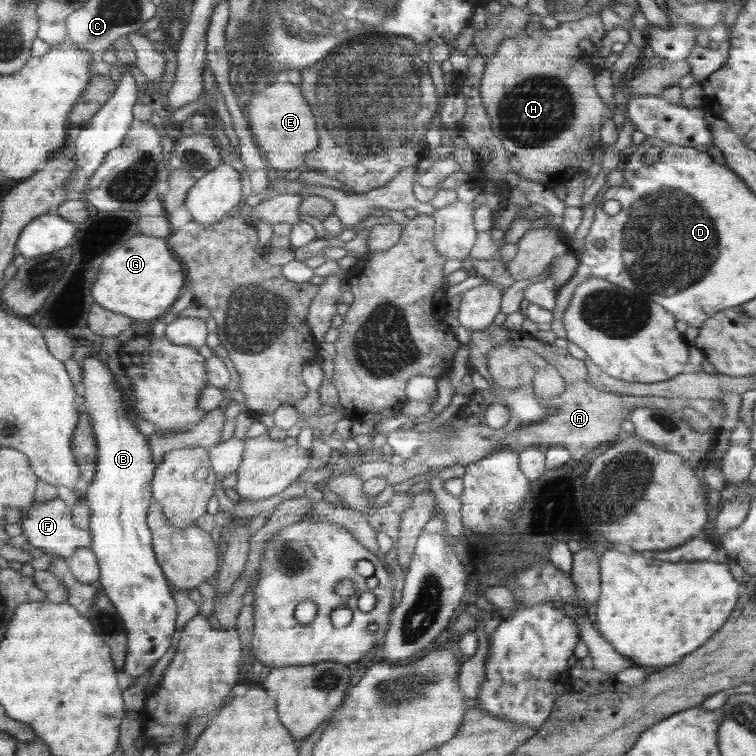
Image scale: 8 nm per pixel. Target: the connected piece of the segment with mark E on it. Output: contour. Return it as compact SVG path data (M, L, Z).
M290 82L262 86L253 92L248 106L251 135L265 161L277 170L291 171L302 164L304 154L315 150L319 134L312 118L312 108L306 104L299 86Z

